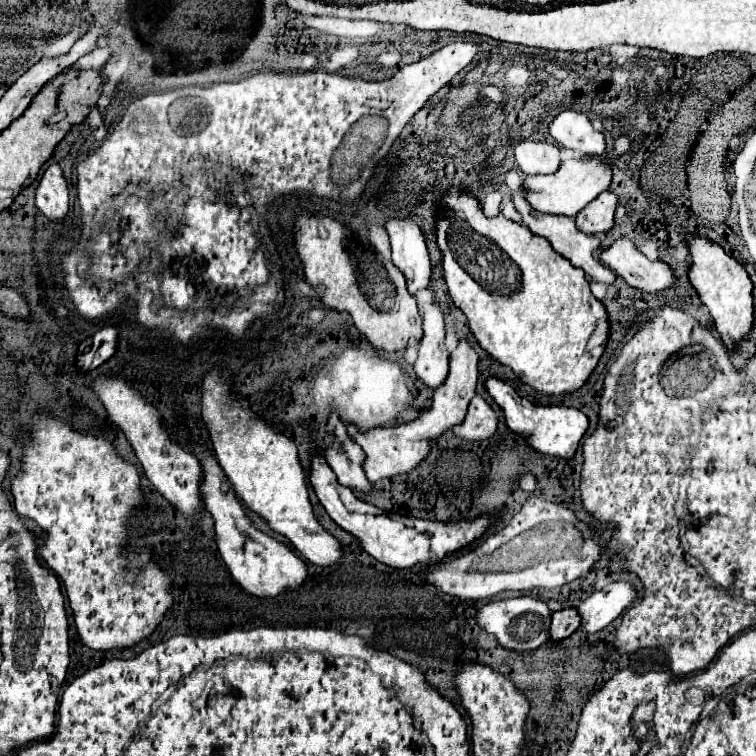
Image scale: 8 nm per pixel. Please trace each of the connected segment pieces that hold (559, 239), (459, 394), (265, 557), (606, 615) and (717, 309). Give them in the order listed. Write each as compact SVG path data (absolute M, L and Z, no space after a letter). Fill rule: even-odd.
M514 190L512 200L514 200L516 210L522 214L526 226L528 226L534 234L544 236L560 256L568 258L574 266L582 268L588 276L592 276L592 280L602 282L602 284L614 284L616 274L614 274L608 266L600 264L600 258L598 258L598 256L600 256L600 238L598 238L598 236L580 232L570 216L552 216L552 214L540 214L540 212L534 212L534 210L528 206L528 202L524 202L524 198L520 198L520 190Z
M462 340L458 348L450 354L450 372L448 372L444 386L440 386L440 390L434 392L430 410L426 410L420 418L416 418L414 422L400 424L396 428L374 428L364 434L358 432L354 426L348 426L350 430L348 434L366 452L364 470L370 482L378 482L382 478L392 478L392 476L414 470L428 456L432 442L436 442L438 436L442 436L446 430L452 430L454 426L464 422L468 404L476 396L476 378L478 378L476 364L478 364L478 354L474 352L474 348L470 348L468 342Z
M196 448L194 454L198 456L202 470L204 470L204 484L202 484L202 494L204 500L214 516L216 524L216 544L218 550L228 566L232 566L232 576L234 580L250 594L260 596L260 598L272 598L288 590L296 590L304 584L308 578L308 566L302 558L298 558L286 544L278 542L276 538L262 534L252 520L246 516L242 510L226 474L218 466L218 460L210 456L208 450Z
M612 582L606 588L586 598L578 610L582 616L582 630L598 632L612 624L628 606L638 602L638 592L630 582Z
M688 238L692 252L690 282L696 288L704 306L708 306L716 330L728 350L738 346L754 328L754 304L752 304L752 280L742 264L730 258L720 246L704 238Z

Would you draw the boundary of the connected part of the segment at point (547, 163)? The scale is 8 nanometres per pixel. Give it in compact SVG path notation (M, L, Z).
M520 142L514 154L524 174L552 174L560 166L560 150L550 142Z

